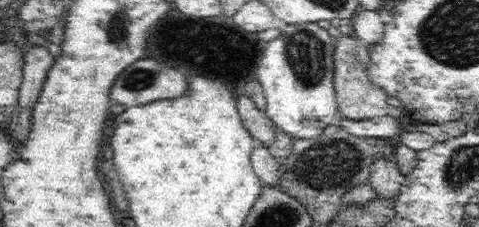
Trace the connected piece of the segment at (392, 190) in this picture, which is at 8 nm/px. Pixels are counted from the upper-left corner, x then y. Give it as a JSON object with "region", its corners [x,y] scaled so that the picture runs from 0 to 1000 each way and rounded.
{"region":[[[791,683],[777,731],[777,767],[768,806],[787,872],[814,881],[814,872],[825,877],[831,863],[843,780],[823,696],[814,700],[810,683]]]}

